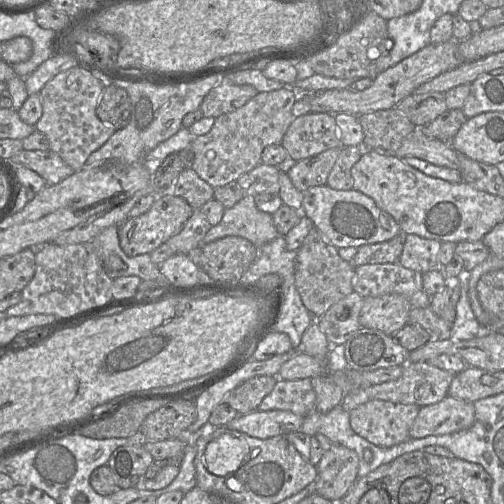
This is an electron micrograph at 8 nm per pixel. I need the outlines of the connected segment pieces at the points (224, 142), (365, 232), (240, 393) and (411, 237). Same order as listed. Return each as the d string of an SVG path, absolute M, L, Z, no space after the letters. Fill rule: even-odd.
M285 85L280 90L270 92L259 92L245 105L233 112L222 114L215 118L211 130L201 136L196 136L191 142L193 162L191 168L213 188L224 186L237 179L261 163L263 150L273 144L281 144L281 141L295 119L292 114L292 107L298 99L298 92L293 91L293 85Z
M327 185L310 187L303 192L303 214L323 237L337 249L385 242L401 234L397 222L381 210L373 199L353 189L334 190Z
M255 376L228 392L224 401L239 414L247 414L256 410L277 383L277 376Z
M414 234L404 235L404 246L398 263L410 270L424 273L438 269L438 252L441 243Z

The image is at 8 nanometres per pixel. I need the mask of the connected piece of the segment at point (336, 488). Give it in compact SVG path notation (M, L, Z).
M323 434L314 437L323 450L316 465L315 493L338 503L358 479L358 456L354 450L332 442Z

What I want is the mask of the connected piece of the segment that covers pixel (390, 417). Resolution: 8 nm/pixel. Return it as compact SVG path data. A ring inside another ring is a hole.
M372 400L350 412L350 426L360 437L380 447L392 447L410 438L410 428L420 407L415 404L400 404L383 400Z

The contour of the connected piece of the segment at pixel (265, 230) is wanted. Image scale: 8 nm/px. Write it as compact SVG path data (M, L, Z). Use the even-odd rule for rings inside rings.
M252 193L245 196L233 207L224 210L219 224L212 226L203 238L208 244L226 236L239 236L249 240L256 247L279 236L272 215L259 210Z

